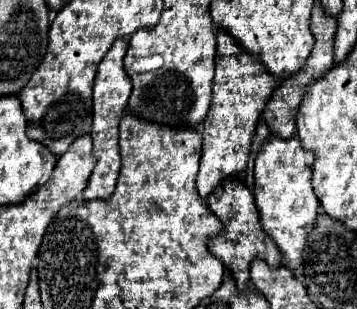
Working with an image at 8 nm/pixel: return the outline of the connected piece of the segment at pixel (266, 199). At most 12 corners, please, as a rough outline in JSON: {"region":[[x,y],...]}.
{"region":[[272,137],[254,167],[262,229],[302,271],[320,215],[314,155]]}

